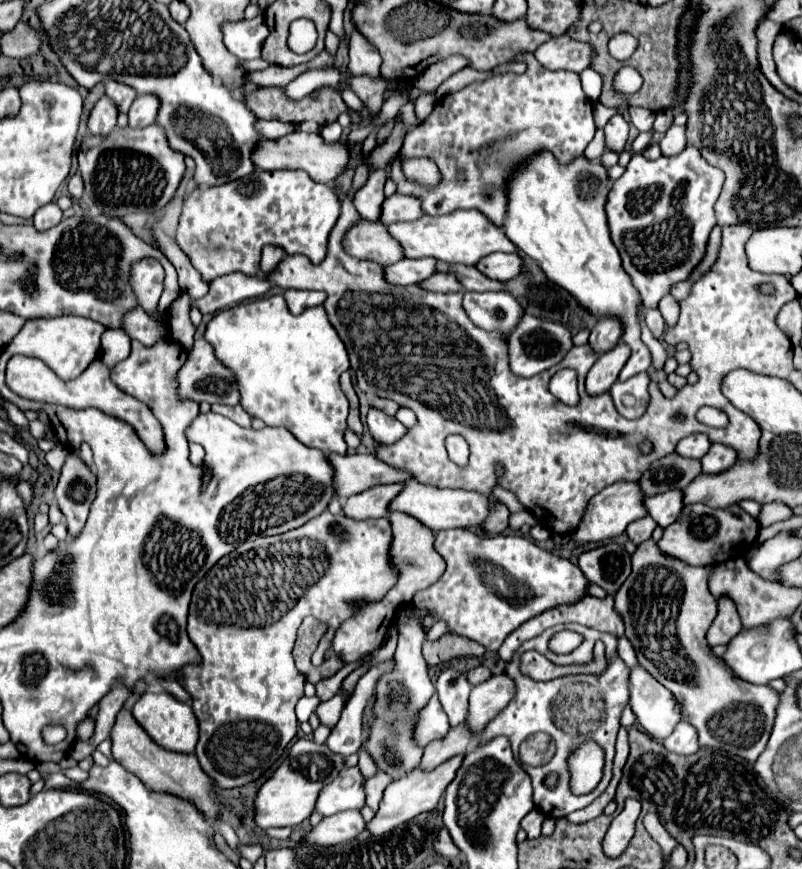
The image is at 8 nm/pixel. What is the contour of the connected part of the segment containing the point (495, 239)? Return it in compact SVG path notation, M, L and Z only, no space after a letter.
M456 210L446 216L424 216L416 222L394 222L388 226L388 232L400 240L406 258L432 256L446 264L476 266L492 252L516 252L516 246L508 240L508 236L504 236L504 230L496 228L496 224L476 210Z

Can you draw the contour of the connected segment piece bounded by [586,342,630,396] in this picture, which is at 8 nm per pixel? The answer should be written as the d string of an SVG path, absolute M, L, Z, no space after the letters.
M618 342L612 350L600 354L600 358L594 362L586 376L586 392L592 396L608 392L610 386L618 380L618 374L626 364L628 356L630 348L624 342Z

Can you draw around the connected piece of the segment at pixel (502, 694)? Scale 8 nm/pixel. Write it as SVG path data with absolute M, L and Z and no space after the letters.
M504 674L492 676L486 682L474 686L470 694L470 710L466 724L480 734L484 726L508 704L508 700L512 700L514 694L516 686Z

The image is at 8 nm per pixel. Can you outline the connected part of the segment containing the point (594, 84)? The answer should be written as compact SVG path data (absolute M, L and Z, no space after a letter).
M584 70L580 72L580 80L582 80L582 88L586 92L586 96L592 100L592 102L598 102L600 98L600 90L602 90L602 78L592 70Z

